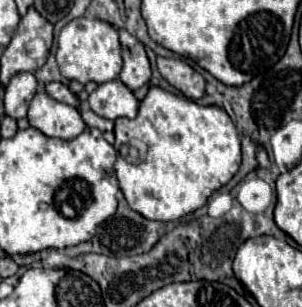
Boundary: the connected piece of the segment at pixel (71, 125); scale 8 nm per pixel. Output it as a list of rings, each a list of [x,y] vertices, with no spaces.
[[[39,91],[33,97],[27,119],[31,127],[41,129],[47,137],[57,137],[65,141],[77,137],[87,127],[75,107],[51,99],[45,91]]]

